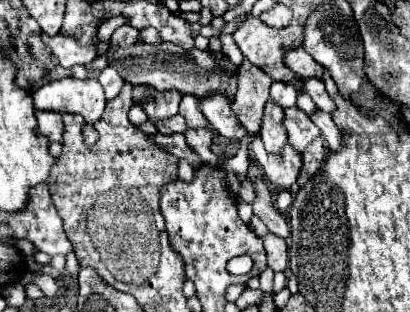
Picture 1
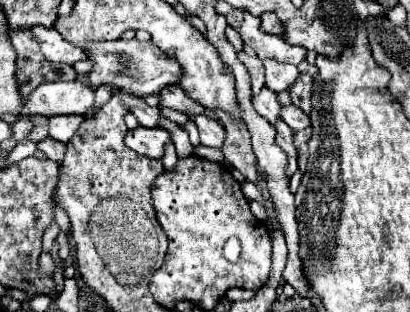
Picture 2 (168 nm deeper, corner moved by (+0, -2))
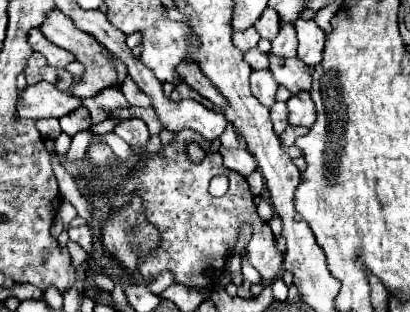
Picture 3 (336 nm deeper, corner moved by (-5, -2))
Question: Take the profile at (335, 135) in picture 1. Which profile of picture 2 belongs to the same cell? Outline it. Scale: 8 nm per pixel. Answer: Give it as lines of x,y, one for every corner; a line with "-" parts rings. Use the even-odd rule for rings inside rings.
300,74
300,78
296,80
296,84
290,88
290,96
292,96
292,104
298,106
302,112
310,114
312,112
312,78
308,74

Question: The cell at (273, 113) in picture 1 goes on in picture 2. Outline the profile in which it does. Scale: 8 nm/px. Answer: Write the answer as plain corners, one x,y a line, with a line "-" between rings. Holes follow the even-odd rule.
262,88
260,94
252,96
252,102
254,102
256,112
262,114
274,126
276,120
278,120
278,112
280,112
280,102
278,102
276,92
270,92
270,90

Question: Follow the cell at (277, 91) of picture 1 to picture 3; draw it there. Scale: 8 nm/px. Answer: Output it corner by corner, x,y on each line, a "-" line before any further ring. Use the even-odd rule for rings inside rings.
281,26
279,34
273,40
271,52
279,58
293,58
297,56
297,36
295,36
295,26

